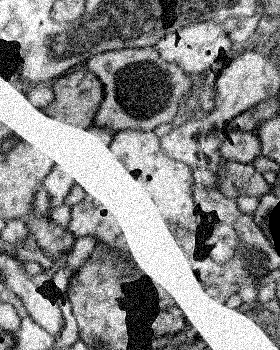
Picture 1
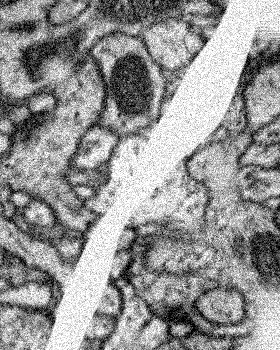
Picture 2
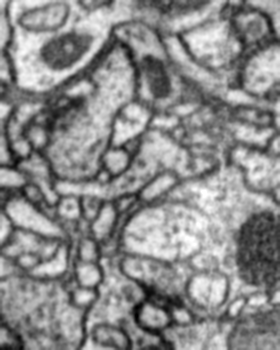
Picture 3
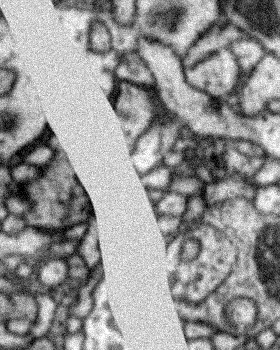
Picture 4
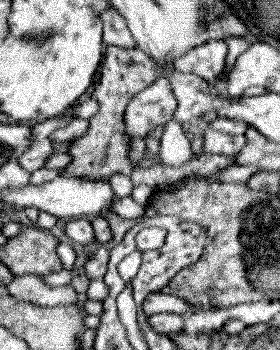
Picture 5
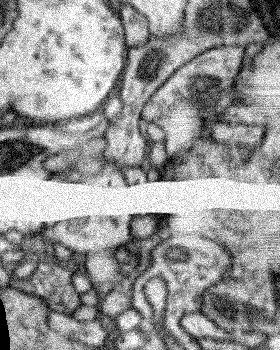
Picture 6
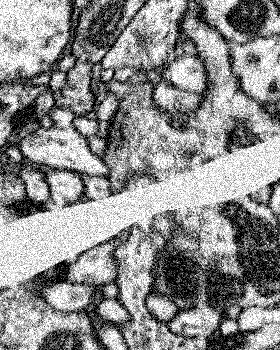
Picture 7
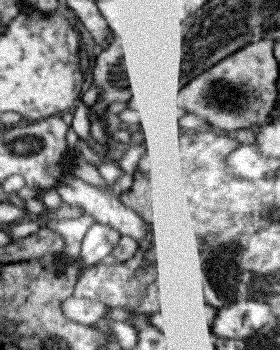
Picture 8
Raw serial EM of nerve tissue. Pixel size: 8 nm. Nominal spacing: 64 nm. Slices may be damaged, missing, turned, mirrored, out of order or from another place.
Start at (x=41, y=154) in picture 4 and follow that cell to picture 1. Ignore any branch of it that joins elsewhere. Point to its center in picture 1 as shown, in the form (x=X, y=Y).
(x=41, y=97)

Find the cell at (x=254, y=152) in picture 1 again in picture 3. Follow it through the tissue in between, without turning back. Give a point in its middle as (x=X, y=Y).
(x=245, y=133)

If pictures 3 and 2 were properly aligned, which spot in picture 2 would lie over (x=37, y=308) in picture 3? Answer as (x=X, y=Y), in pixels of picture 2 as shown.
(x=28, y=330)

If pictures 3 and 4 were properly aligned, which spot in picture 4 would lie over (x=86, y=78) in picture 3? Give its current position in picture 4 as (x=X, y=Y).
(x=35, y=145)

